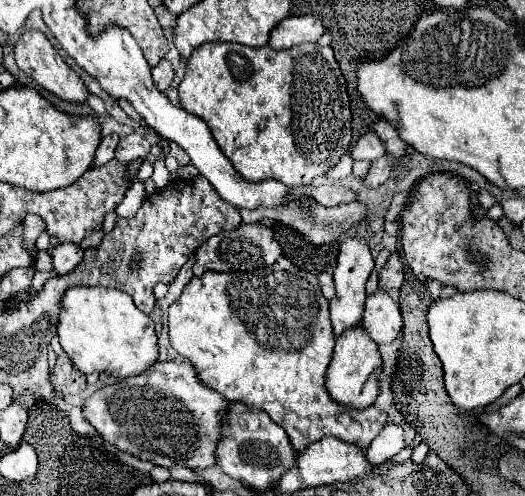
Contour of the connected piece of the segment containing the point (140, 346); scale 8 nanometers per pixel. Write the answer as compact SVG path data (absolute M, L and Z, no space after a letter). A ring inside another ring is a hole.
M67 289L61 301L57 335L63 351L83 375L111 373L115 377L133 377L149 369L159 357L153 319L139 311L131 297L119 289Z

